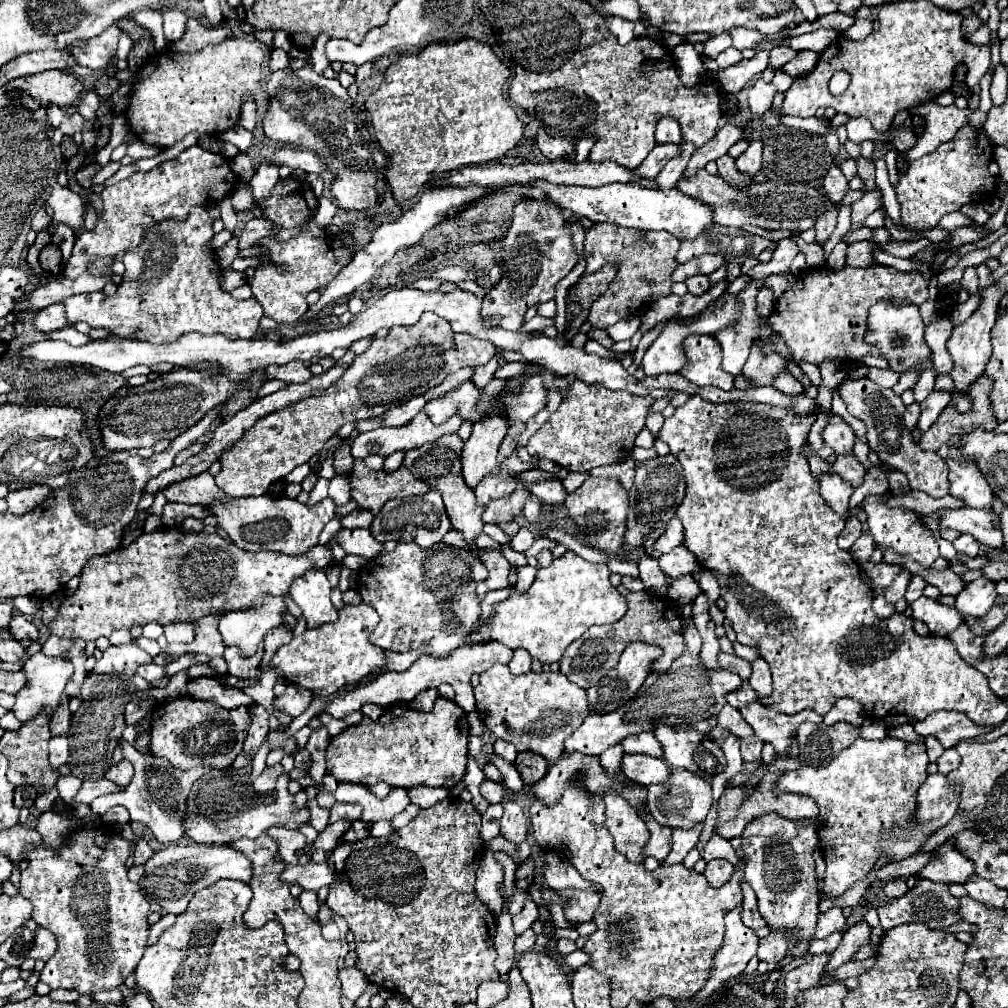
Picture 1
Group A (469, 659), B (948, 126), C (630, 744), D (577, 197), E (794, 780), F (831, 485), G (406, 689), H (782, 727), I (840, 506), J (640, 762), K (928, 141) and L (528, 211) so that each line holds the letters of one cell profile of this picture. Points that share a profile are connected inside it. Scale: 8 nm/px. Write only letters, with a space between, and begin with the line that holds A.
A G
B K
C
D
E
F I
H
J
L

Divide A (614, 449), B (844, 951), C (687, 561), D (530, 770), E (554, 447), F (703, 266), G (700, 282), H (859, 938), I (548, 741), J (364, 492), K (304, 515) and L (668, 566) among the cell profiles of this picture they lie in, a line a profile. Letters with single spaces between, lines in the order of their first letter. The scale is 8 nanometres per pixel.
A E
B H
C L
D
F
G
I
J
K

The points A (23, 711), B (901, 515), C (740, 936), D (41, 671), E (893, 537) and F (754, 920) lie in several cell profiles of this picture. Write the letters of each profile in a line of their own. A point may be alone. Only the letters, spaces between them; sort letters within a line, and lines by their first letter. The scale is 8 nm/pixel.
A D
B E
C
F

